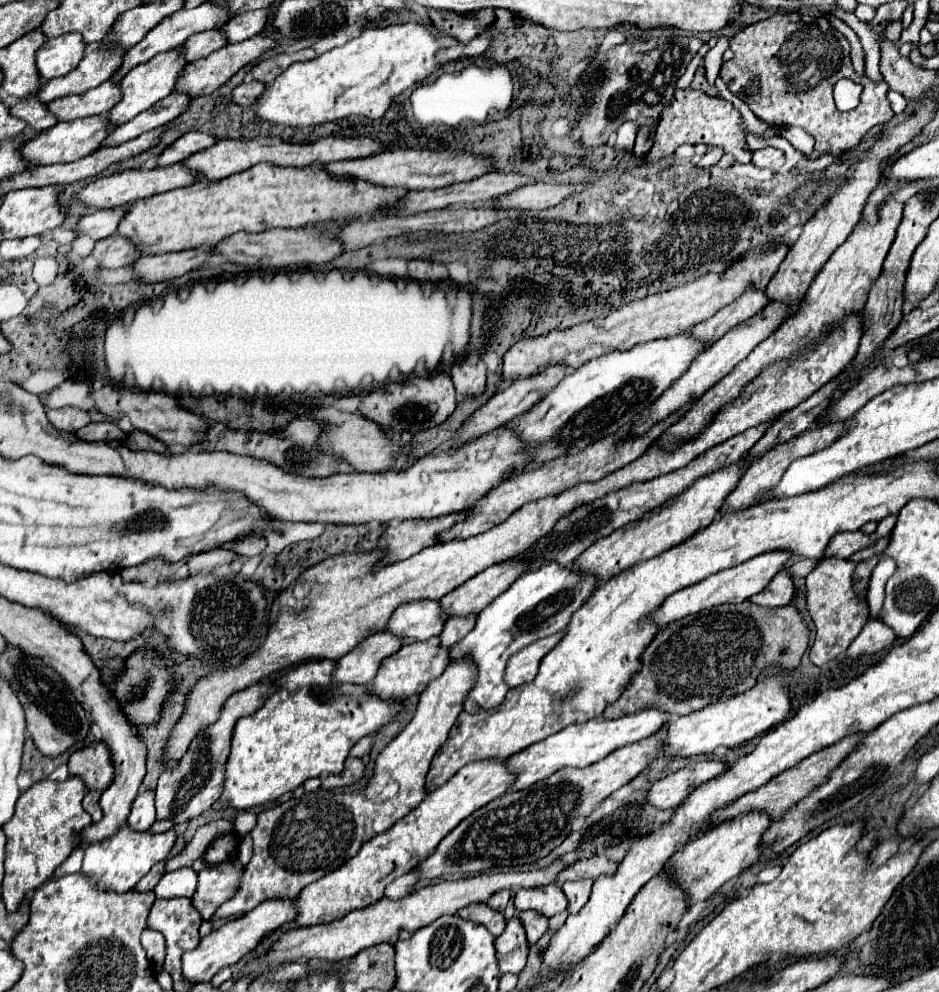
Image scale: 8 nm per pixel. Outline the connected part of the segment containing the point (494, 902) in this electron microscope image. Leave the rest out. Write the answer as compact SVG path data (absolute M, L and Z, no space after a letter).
M500 890L498 894L492 894L490 900L486 900L486 904L488 904L492 910L500 910L500 912L504 912L508 900L510 900L510 890Z

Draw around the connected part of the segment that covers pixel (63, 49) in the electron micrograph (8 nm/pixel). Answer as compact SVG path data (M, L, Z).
M64 34L46 40L36 52L36 68L42 80L52 80L72 72L84 56L84 42L80 34Z

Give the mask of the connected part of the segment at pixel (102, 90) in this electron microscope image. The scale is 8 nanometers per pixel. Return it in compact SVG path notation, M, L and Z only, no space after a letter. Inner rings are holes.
M104 82L84 94L64 96L48 104L48 110L56 116L60 122L70 122L86 116L104 116L114 106L114 102L120 100L120 86L112 82Z

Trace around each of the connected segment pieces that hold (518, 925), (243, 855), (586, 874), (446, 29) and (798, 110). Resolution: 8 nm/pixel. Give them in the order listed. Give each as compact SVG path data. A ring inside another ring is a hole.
M518 916L510 918L506 924L506 930L496 938L496 956L500 972L512 972L518 974L528 956L528 942L526 942L526 930L522 930L522 922L518 922Z
M246 834L240 838L240 844L238 844L238 858L242 860L242 864L248 864L250 858L252 858L252 838Z
M594 854L590 858L582 858L570 864L566 870L562 870L562 874L558 874L556 882L562 884L566 880L584 880L584 878L594 880L600 874L614 874L614 870L616 870L616 862L606 860L604 854Z
M490 8L476 10L474 14L454 14L450 10L428 10L428 14L440 34L450 34L460 44L468 44L494 26L494 10Z
M784 12L774 14L762 22L750 24L744 30L740 30L734 40L730 42L730 48L734 50L734 58L722 64L720 78L726 82L730 92L738 98L742 98L750 110L766 124L770 126L800 126L806 132L810 132L816 138L814 154L810 158L818 158L826 152L830 154L842 154L850 148L860 144L860 138L876 124L886 124L894 112L886 100L886 84L870 84L870 80L860 78L850 60L850 44L848 40L830 28L826 18L810 18L804 20L804 14L798 12ZM840 78L856 80L864 86L860 104L850 112L840 112L832 98L832 88Z

